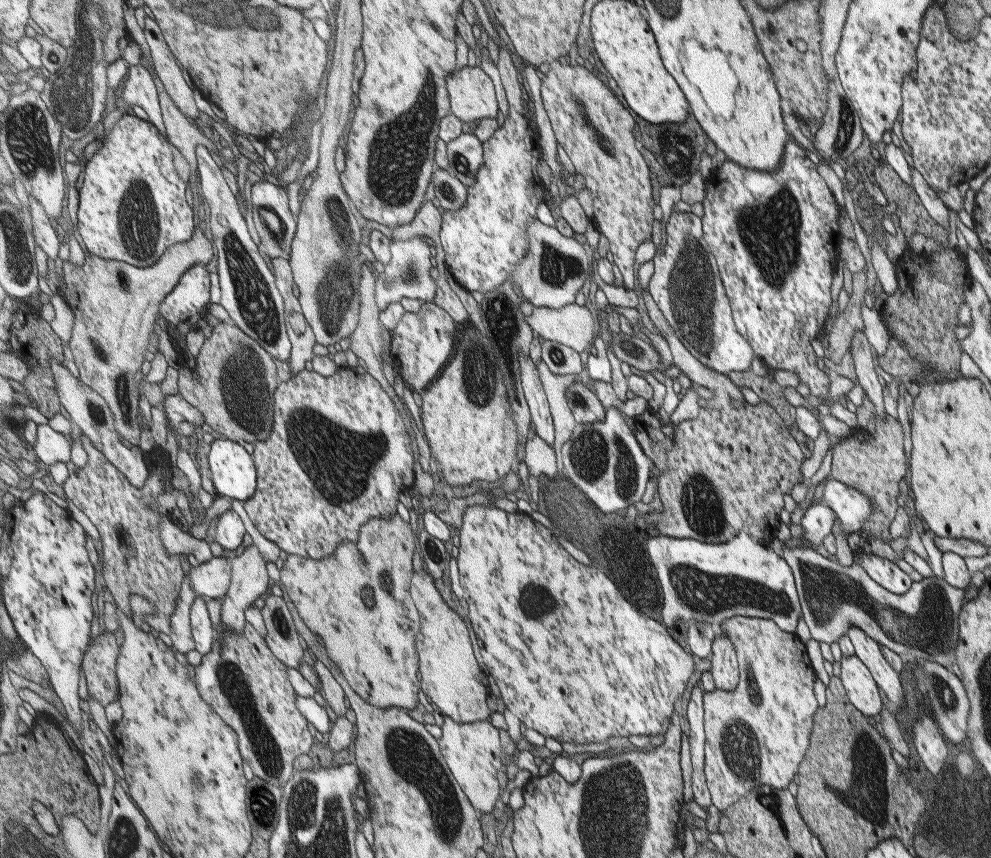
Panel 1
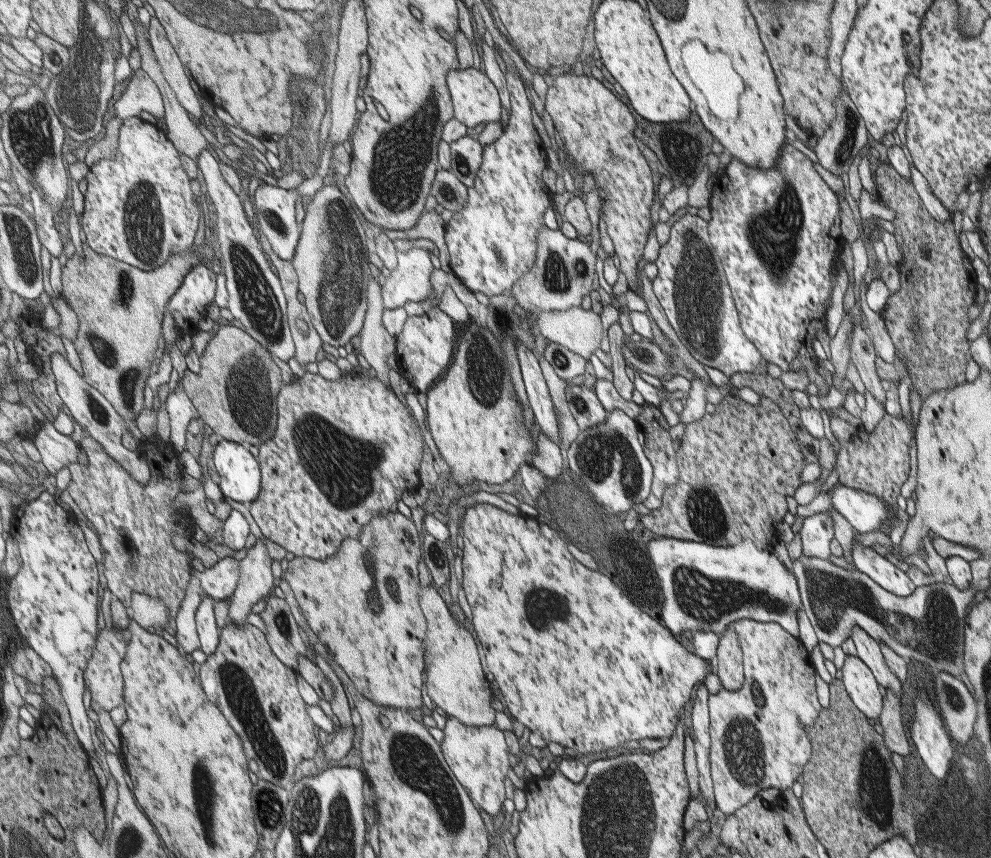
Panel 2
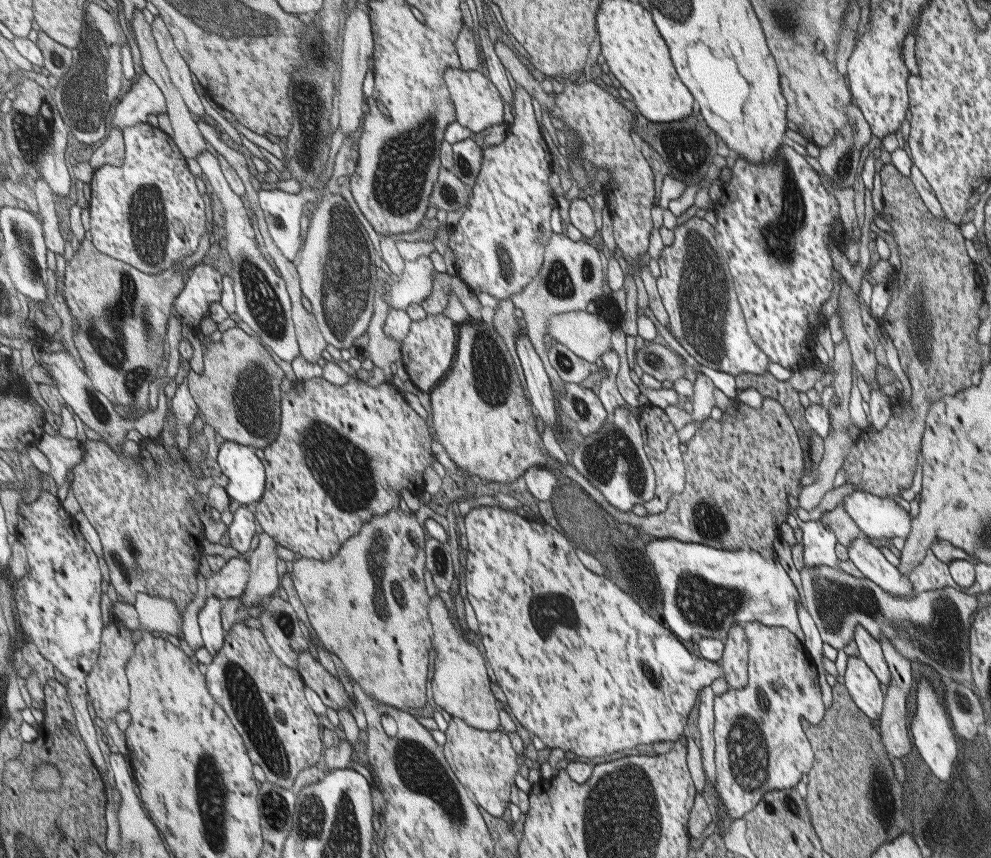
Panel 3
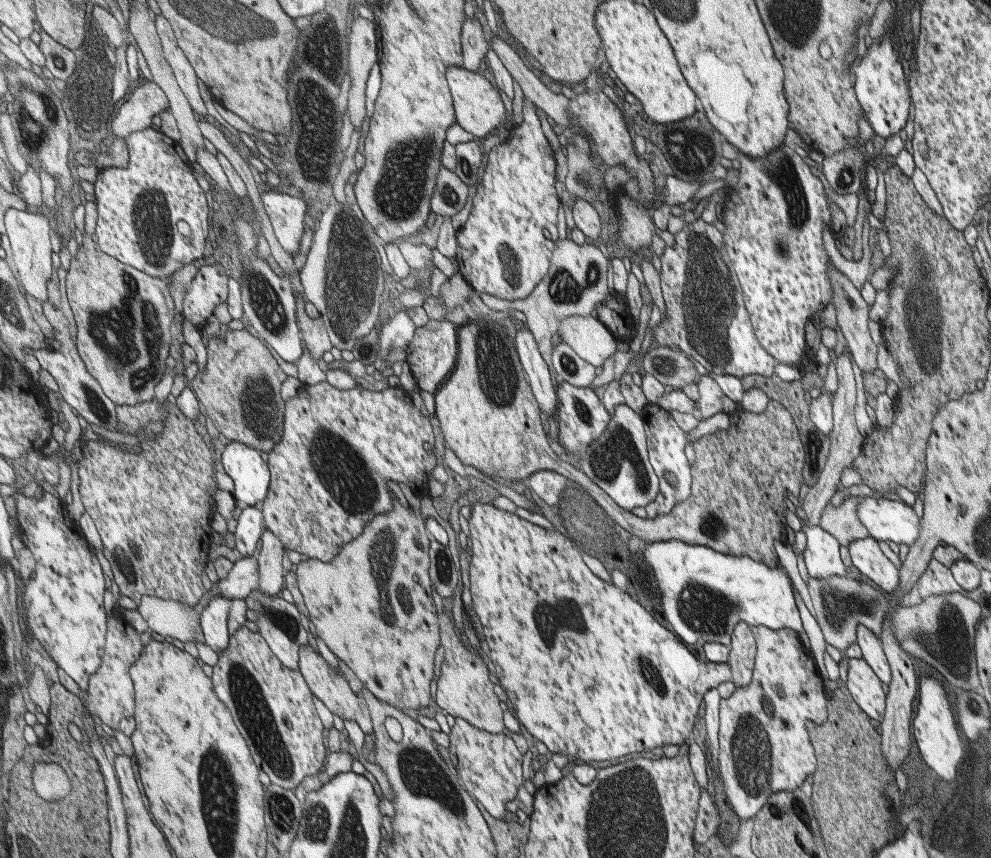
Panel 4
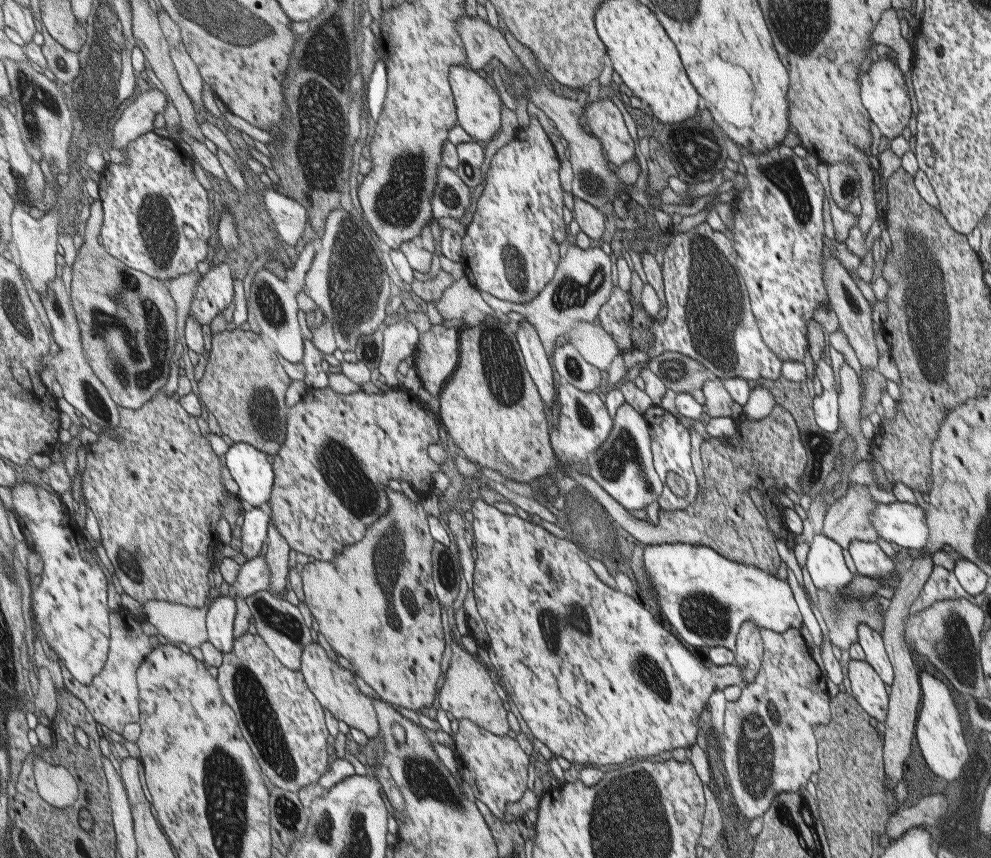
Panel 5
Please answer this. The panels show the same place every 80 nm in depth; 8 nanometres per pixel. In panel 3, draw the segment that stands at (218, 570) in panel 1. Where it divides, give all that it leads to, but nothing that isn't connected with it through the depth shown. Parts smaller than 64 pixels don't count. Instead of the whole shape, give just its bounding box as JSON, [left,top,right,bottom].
[206,558,251,601]

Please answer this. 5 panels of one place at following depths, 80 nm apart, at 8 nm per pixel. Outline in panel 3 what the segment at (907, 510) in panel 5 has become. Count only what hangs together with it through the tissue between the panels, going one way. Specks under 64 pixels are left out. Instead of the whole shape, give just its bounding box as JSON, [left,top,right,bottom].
[842,491,911,538]

